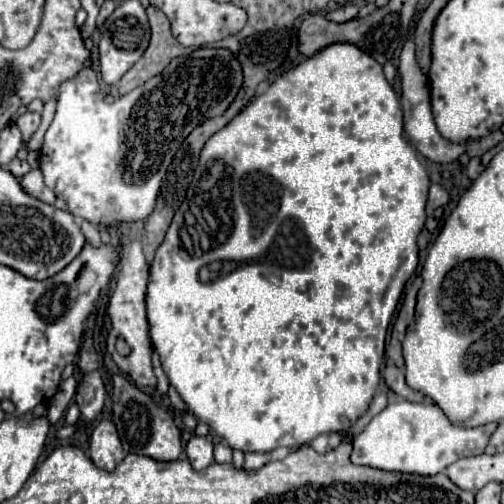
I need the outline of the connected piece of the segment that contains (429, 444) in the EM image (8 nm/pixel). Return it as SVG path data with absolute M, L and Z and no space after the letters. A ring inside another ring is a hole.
M429 400L423 402L391 402L383 408L365 430L353 438L351 462L391 470L391 472L409 472L409 474L437 474L445 470L459 458L483 454L489 436L495 432L497 424L485 424L479 428L459 428L453 426L441 408Z

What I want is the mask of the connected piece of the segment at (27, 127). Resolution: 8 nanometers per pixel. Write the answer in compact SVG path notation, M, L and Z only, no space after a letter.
M25 112L23 116L17 118L17 126L19 126L19 130L23 132L23 140L29 142L31 136L33 136L33 132L35 132L37 126L39 126L39 114L37 114L37 112Z

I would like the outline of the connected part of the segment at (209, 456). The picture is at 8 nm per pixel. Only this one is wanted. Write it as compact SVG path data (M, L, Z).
M193 436L187 442L187 458L195 470L203 470L213 462L213 442L201 436Z

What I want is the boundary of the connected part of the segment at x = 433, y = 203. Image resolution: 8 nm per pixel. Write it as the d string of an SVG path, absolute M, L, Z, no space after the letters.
M431 184L429 190L429 202L427 202L427 216L431 216L435 212L435 208L445 206L449 200L449 194L439 186L439 184Z

